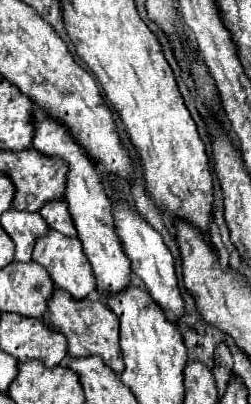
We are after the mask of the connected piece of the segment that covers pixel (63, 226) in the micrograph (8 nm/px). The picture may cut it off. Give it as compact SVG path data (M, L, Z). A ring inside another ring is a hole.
M50 202L46 204L42 210L40 210L42 218L48 222L48 226L52 230L58 230L60 234L64 236L72 236L76 238L76 228L74 228L74 222L72 222L72 216L68 212L68 206L66 202Z

